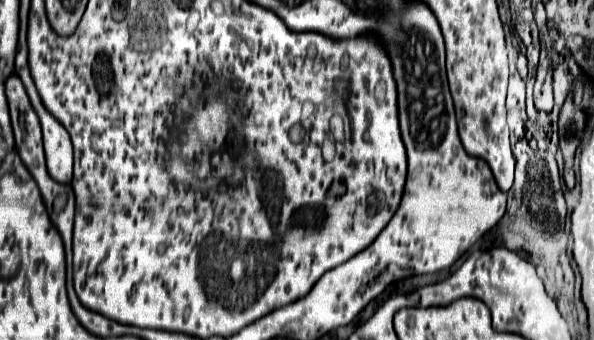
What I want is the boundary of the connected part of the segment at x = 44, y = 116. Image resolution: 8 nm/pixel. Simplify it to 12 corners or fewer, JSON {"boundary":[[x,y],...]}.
{"boundary":[[44,105],[40,117],[48,173],[72,181],[74,149],[68,131]]}

